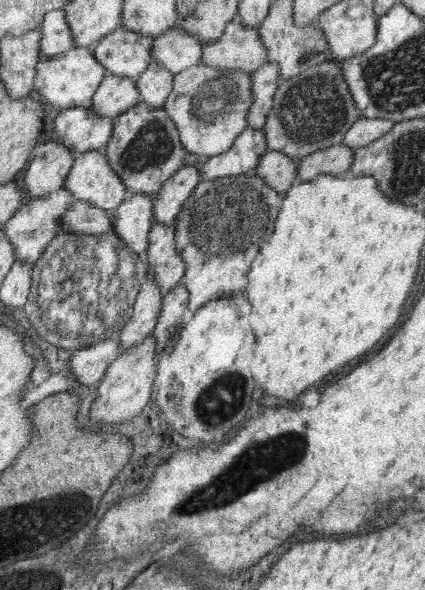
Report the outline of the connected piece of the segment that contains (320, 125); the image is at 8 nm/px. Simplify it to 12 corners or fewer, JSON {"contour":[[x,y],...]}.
{"contour":[[330,60],[282,81],[269,151],[300,162],[365,117]]}

